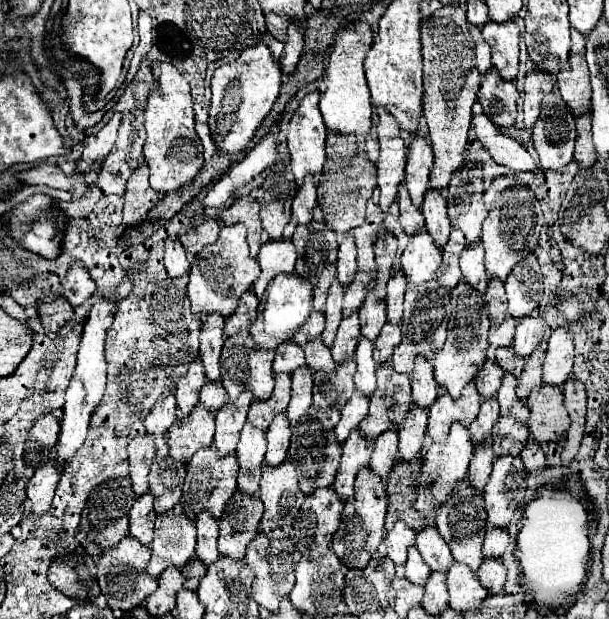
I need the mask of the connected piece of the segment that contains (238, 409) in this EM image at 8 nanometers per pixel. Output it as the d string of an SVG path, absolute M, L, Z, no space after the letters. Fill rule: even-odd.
M243 390L233 404L225 404L215 412L217 430L215 430L213 448L219 452L219 456L227 456L235 450L239 442L239 432L247 422L247 410L251 400L253 400L251 392Z

